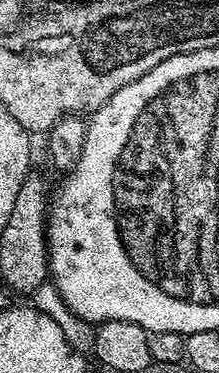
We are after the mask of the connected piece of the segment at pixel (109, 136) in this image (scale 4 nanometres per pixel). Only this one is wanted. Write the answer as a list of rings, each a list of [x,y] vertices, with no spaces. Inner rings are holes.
[[[182,55],[160,61],[156,69],[124,85],[124,89],[93,112],[88,119],[80,161],[65,172],[62,188],[55,195],[53,192],[48,203],[49,278],[72,313],[93,325],[130,319],[147,329],[182,335],[182,307],[186,307],[186,303],[174,303],[174,299],[166,299],[162,291],[154,291],[146,279],[138,279],[138,271],[126,263],[124,253],[110,255],[114,214],[110,207],[110,163],[114,163],[114,155],[122,151],[126,131],[130,131],[134,115],[142,111],[142,99],[158,95],[158,91],[162,91],[166,83],[174,83],[174,79],[182,79]]]

